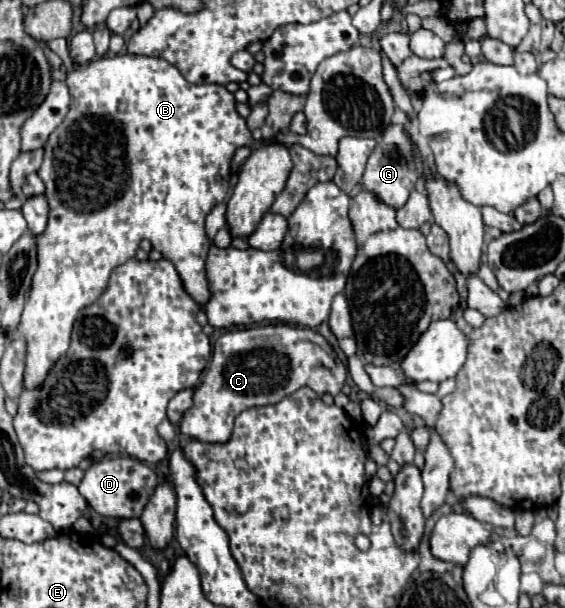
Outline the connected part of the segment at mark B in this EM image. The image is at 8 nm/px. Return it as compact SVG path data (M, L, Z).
M120 53L114 57L102 57L102 59L94 59L88 65L82 65L74 71L68 73L66 85L70 89L70 97L72 97L72 105L70 111L66 115L66 119L62 121L62 125L48 137L46 141L46 155L42 161L42 167L38 169L40 179L46 185L46 199L50 203L50 219L48 219L48 227L44 233L36 237L36 247L38 247L38 269L34 273L32 279L32 291L30 291L30 299L26 301L18 331L24 335L26 339L26 371L24 371L24 389L34 389L40 387L42 381L48 375L48 369L68 351L70 345L70 333L72 333L72 325L76 315L80 313L80 309L88 307L90 303L94 303L100 293L108 287L108 277L110 271L122 263L126 263L128 259L134 257L138 245L142 239L148 239L152 243L152 247L156 251L162 253L164 259L172 261L184 291L198 303L198 305L206 305L208 299L212 297L210 289L208 289L208 279L206 279L206 257L208 257L208 249L212 245L212 241L206 237L204 231L204 219L206 215L212 211L212 207L216 207L218 203L222 203L230 191L230 163L232 157L236 153L236 149L240 147L254 147L254 137L250 133L250 129L246 127L246 119L240 117L236 113L234 107L234 95L226 91L226 87L222 85L208 85L208 83L200 83L200 85L192 85L188 83L182 73L170 65L168 61L160 59L160 57L146 57L146 55L130 55L130 53Z

